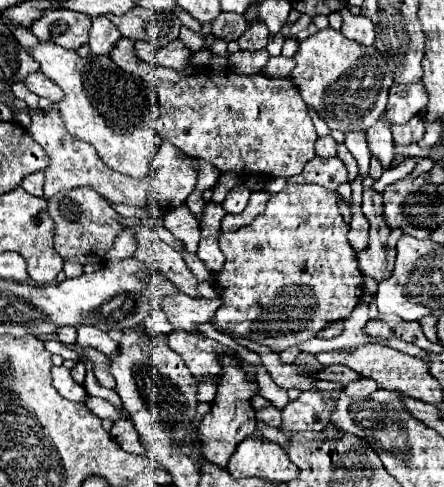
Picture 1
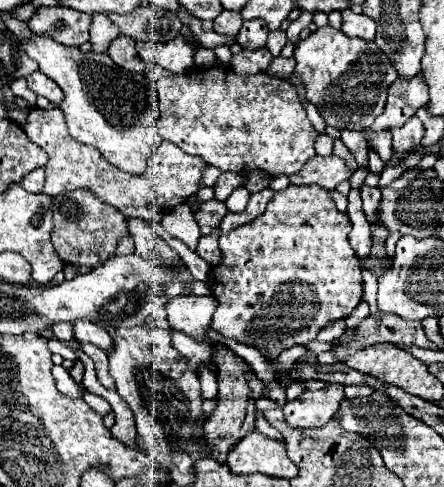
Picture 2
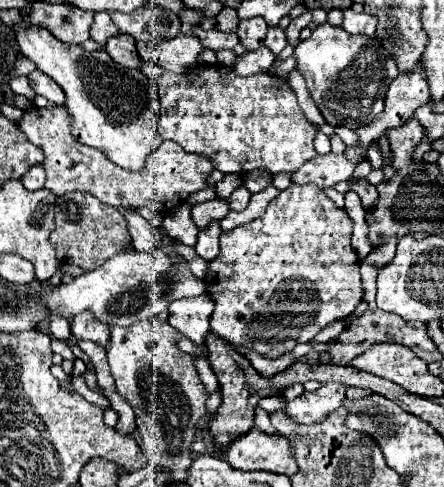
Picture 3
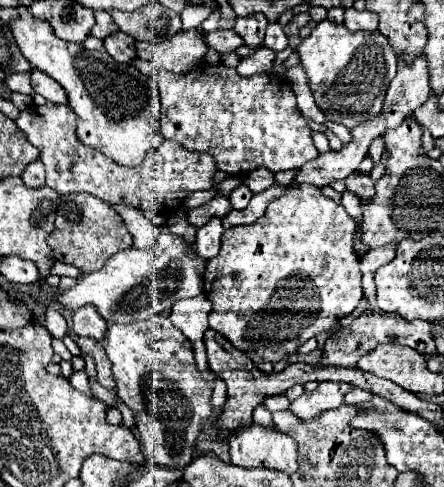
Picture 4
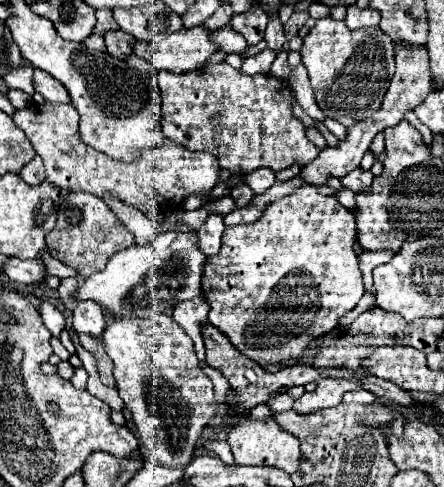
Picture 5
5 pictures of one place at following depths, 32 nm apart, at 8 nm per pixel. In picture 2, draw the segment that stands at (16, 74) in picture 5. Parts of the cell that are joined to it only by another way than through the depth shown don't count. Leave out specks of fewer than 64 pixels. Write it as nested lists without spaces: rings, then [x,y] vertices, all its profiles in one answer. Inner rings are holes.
[[[18,78],[18,80],[14,80],[12,82],[12,92],[16,94],[16,96],[20,96],[20,98],[26,98],[26,102],[34,108],[36,106],[36,94],[28,88],[28,84],[26,84],[26,80],[24,78]]]

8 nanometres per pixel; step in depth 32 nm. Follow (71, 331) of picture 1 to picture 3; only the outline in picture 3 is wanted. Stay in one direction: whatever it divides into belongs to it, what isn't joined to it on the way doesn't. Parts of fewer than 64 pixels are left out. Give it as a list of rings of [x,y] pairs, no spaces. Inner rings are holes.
[[[50,314],[50,316],[48,316],[48,330],[50,330],[50,334],[52,334],[54,338],[58,338],[58,340],[70,338],[70,324],[68,324],[66,318],[62,318],[62,316],[58,316],[58,314]]]

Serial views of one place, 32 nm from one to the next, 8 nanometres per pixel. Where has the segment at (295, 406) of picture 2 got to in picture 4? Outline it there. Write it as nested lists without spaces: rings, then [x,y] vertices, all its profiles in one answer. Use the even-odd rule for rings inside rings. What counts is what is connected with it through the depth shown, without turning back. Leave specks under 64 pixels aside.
[[[332,380],[318,382],[318,388],[314,392],[304,392],[300,398],[296,398],[290,404],[290,410],[302,420],[310,420],[324,410],[338,408],[342,404],[342,396],[354,388],[356,386],[348,382],[332,382]]]

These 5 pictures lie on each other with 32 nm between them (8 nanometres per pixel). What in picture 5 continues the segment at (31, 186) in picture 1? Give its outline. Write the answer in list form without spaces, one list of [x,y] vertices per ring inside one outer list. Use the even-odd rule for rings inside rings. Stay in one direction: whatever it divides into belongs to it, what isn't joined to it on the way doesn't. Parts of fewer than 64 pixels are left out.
[[[36,154],[22,170],[20,170],[20,176],[24,178],[24,182],[28,182],[28,184],[40,184],[42,180],[44,180],[44,164],[42,164],[42,160],[40,160],[40,156]]]

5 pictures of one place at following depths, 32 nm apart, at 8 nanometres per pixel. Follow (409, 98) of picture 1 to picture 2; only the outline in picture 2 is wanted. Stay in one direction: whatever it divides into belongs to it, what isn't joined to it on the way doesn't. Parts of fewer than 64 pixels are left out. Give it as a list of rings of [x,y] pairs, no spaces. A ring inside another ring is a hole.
[[[414,76],[412,80],[396,80],[388,88],[388,100],[384,112],[374,120],[372,128],[362,130],[364,138],[368,140],[370,134],[394,128],[394,126],[404,126],[418,108],[428,104],[428,86],[424,84],[424,76]]]

